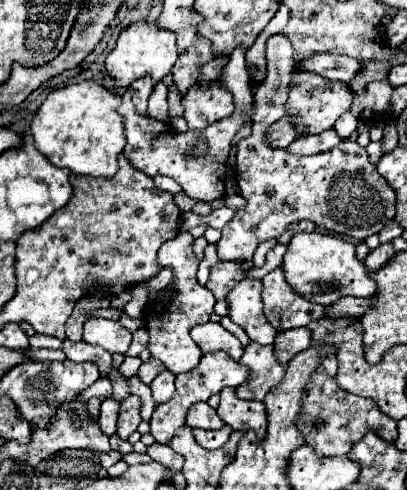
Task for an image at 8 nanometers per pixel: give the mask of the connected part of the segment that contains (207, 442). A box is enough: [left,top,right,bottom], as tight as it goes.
[193,426,233,450]

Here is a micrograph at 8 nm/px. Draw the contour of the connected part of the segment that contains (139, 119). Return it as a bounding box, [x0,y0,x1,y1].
[119,90,251,202]

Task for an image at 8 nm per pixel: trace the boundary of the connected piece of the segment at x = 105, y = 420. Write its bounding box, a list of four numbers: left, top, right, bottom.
[99,398,121,436]

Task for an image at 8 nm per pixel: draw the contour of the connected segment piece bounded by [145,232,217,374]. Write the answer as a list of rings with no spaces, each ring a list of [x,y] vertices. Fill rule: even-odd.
[[[179,232],[179,236],[167,240],[163,248],[159,248],[159,264],[161,266],[171,266],[175,272],[175,282],[169,286],[169,294],[163,296],[157,306],[147,308],[145,312],[145,322],[147,322],[147,332],[149,332],[149,352],[153,358],[161,360],[173,374],[189,372],[199,364],[201,350],[197,344],[191,340],[189,330],[195,324],[203,324],[209,320],[209,314],[213,312],[215,306],[215,296],[209,294],[207,288],[197,284],[197,258],[191,252],[191,242],[193,236],[189,232]],[[159,308],[159,310],[155,310]]]

